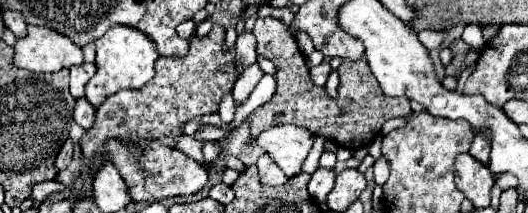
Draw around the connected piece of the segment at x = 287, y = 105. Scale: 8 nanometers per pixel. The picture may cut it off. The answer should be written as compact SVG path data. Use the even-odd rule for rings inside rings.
M263 17L255 21L253 35L257 39L257 55L267 57L275 63L275 95L255 109L249 117L251 137L257 137L263 129L273 125L299 125L309 129L313 135L335 141L345 149L361 149L373 143L375 135L381 131L383 123L393 117L401 117L411 113L407 97L387 97L383 95L375 75L367 67L367 59L359 61L343 61L339 67L339 89L337 97L329 97L325 87L317 87L309 77L309 67L305 63L305 55L301 53L293 35L287 33L285 25L279 19Z

